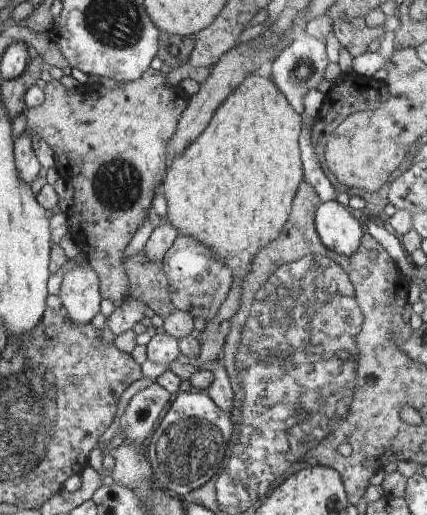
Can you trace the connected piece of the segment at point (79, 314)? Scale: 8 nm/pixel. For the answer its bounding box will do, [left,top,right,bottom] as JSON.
[59,265,100,325]

